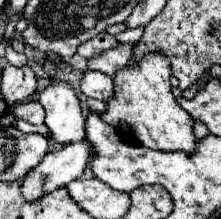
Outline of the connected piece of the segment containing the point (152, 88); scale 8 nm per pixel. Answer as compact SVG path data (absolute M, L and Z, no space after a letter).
M149 53L137 61L131 59L123 69L117 69L113 77L115 99L107 103L107 111L101 115L103 121L107 121L109 125L121 119L127 121L131 125L135 141L149 149L161 149L161 151L195 149L195 135L191 129L193 119L175 101L171 93L169 77L171 77L171 67L169 67L169 59L163 57L163 53Z

